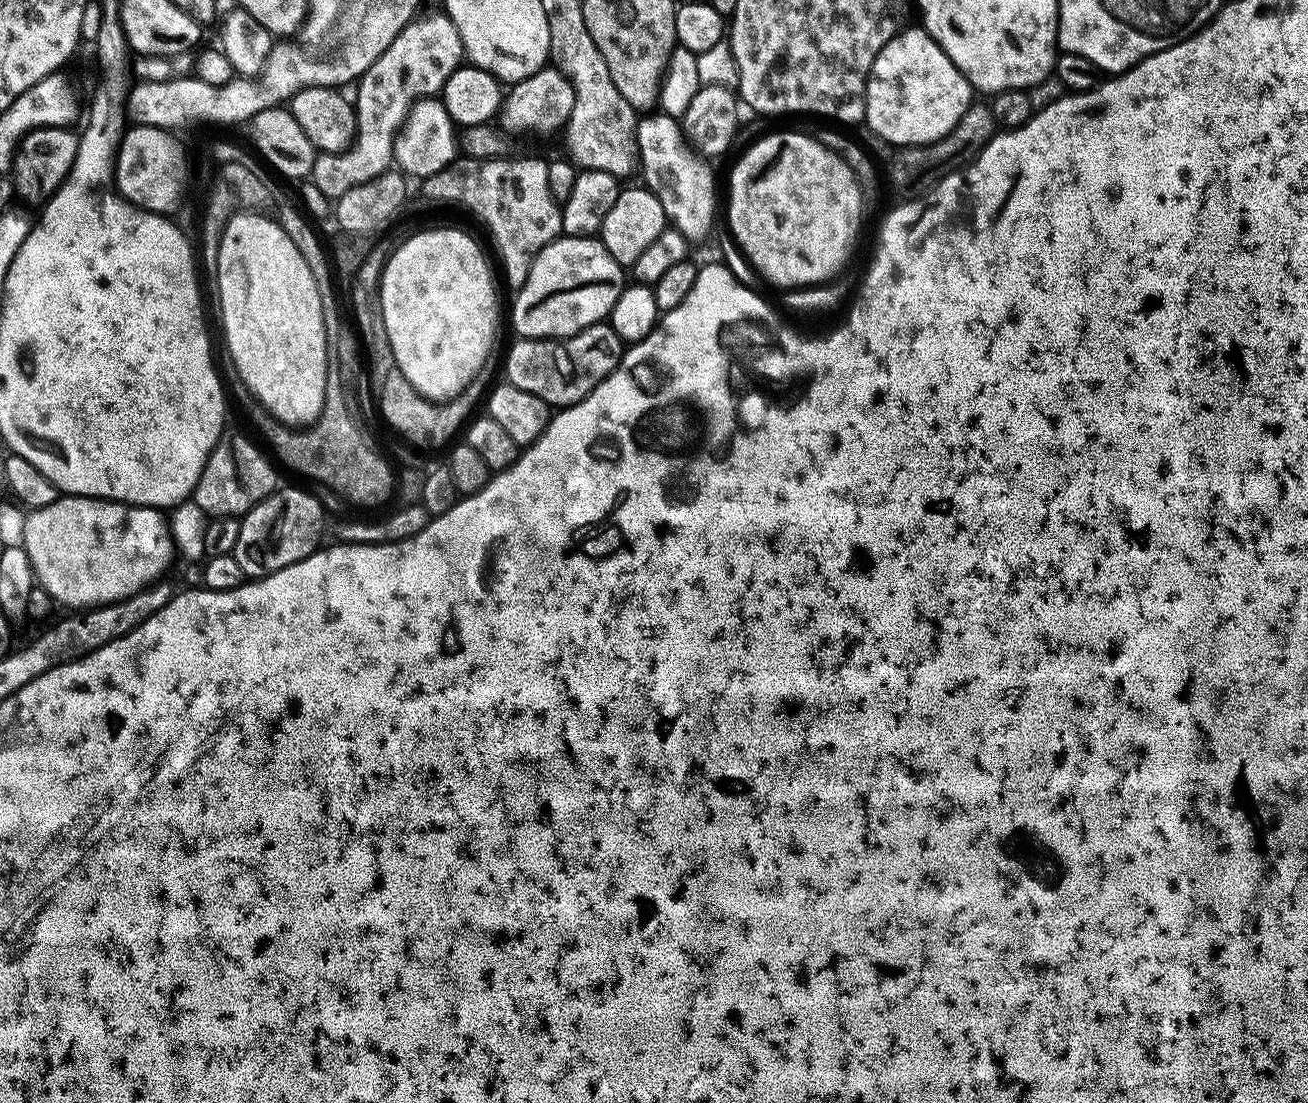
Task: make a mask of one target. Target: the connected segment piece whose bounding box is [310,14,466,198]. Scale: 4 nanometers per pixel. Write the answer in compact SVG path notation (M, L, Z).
M447 14L440 16L413 19L405 24L402 31L390 42L390 46L372 63L370 70L366 70L358 81L358 87L364 92L372 92L376 101L372 104L372 125L361 127L356 134L356 142L347 152L322 152L317 155L312 164L310 182L322 190L329 198L339 198L354 186L366 180L372 180L389 169L394 160L394 137L401 127L410 105L419 98L432 98L443 89L445 82L455 68L461 67L465 59L464 44L452 20Z

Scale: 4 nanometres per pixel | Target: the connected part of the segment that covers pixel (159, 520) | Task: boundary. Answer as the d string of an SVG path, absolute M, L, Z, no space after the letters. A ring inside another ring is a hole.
M61 495L50 506L31 509L24 517L24 544L23 548L32 564L32 573L57 605L69 604L72 610L87 610L90 608L103 608L105 604L117 604L120 600L129 600L145 589L153 587L161 579L159 577L172 564L174 556L174 539L170 531L169 521L163 511L155 508L138 508L130 504L117 504L115 500L98 500L95 496L70 496Z

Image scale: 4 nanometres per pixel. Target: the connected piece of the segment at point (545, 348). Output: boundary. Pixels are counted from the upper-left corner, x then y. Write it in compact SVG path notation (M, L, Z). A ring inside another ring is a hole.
M611 323L592 324L573 336L563 338L520 338L508 352L508 361L504 368L508 371L507 383L518 386L518 390L526 390L526 394L534 394L542 398L549 406L567 406L577 404L593 392L604 379L620 364L620 358L626 348L620 335L612 329Z

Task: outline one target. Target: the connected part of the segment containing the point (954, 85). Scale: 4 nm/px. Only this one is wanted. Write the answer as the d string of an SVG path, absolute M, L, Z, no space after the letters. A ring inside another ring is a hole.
M905 27L897 32L874 58L872 72L868 76L868 93L864 95L864 115L869 124L884 140L896 146L932 144L938 138L950 134L958 126L958 118L974 103L974 89L968 79L950 62L950 58L938 46L938 42L923 27Z

